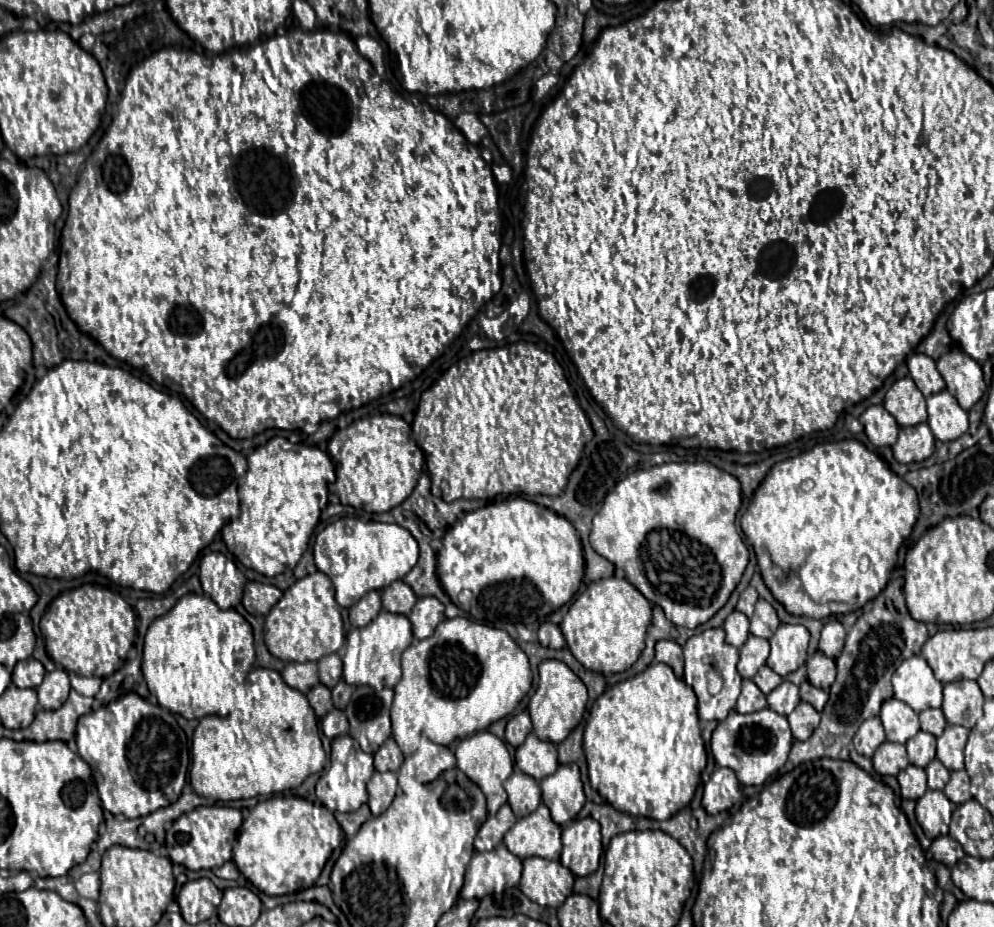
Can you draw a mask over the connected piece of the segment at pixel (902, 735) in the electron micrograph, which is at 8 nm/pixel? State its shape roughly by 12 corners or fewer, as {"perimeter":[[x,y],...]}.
{"perimeter":[[897,698],[879,718],[889,742],[905,744],[919,732],[917,712]]}

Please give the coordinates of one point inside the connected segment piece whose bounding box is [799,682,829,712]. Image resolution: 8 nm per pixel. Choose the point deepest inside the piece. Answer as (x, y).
(810, 694)

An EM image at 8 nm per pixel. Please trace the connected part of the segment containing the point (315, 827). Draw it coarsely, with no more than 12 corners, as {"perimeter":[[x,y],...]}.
{"perimeter":[[259,802],[233,842],[269,896],[311,888],[340,846],[333,812]]}

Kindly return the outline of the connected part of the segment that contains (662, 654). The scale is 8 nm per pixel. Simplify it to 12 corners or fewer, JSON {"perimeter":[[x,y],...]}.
{"perimeter":[[671,640],[657,642],[655,662],[683,676],[683,650]]}

